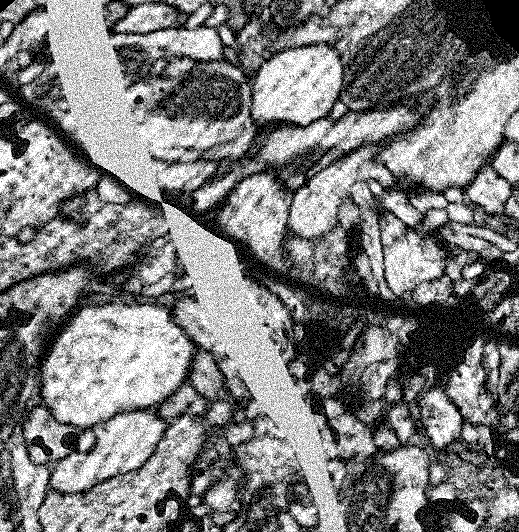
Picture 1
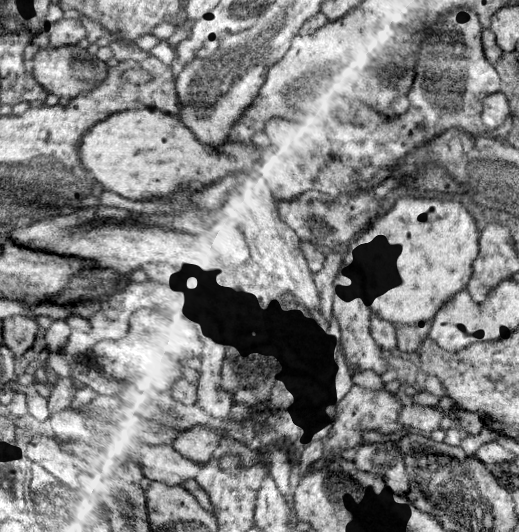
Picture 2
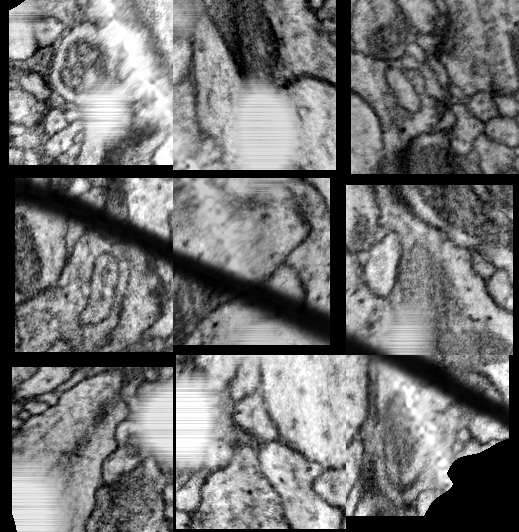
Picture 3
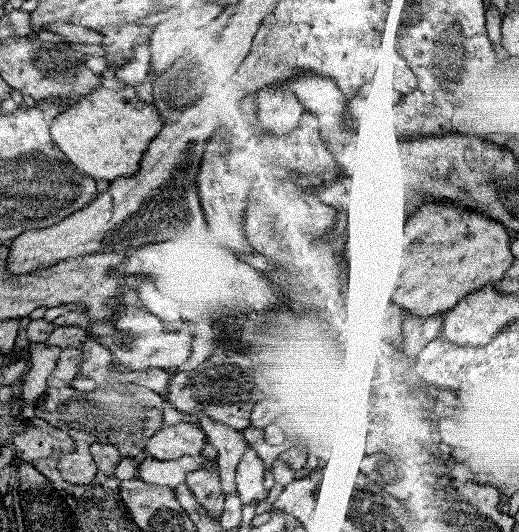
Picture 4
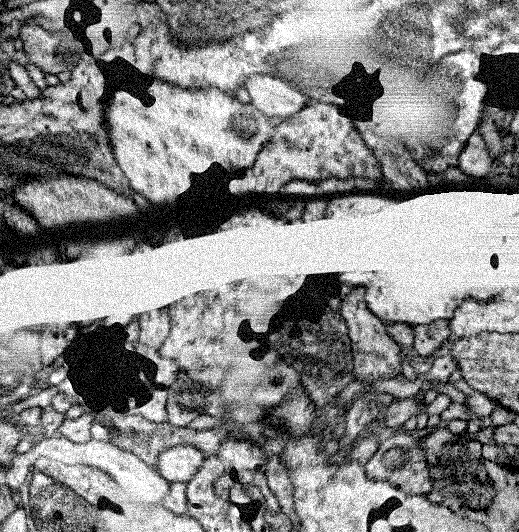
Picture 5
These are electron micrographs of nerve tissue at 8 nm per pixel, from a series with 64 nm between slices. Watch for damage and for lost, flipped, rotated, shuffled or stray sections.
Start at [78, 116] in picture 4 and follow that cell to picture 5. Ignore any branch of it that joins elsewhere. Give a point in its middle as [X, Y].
[158, 140]

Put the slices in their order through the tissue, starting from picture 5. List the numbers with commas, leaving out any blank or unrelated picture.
5, 3, 2, 1, 4

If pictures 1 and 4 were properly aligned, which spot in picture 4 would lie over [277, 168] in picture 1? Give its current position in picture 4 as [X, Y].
[185, 194]

